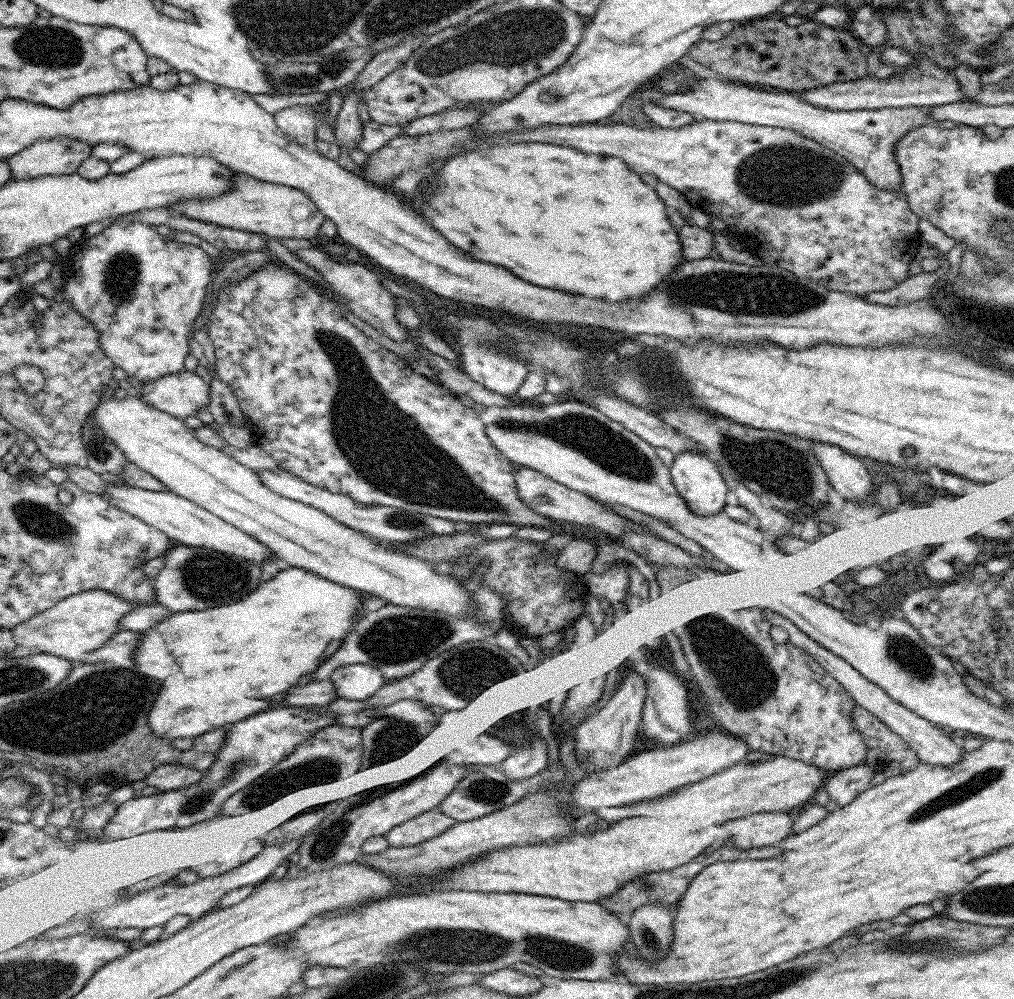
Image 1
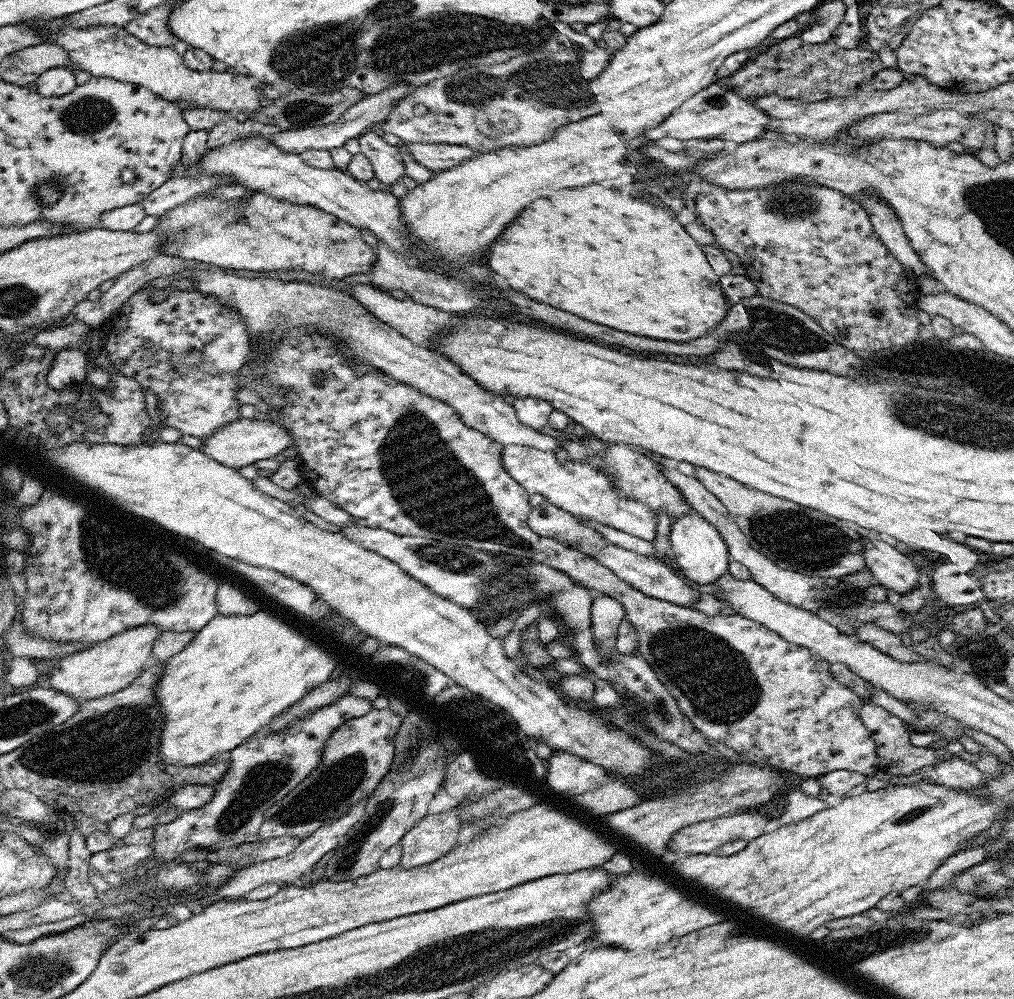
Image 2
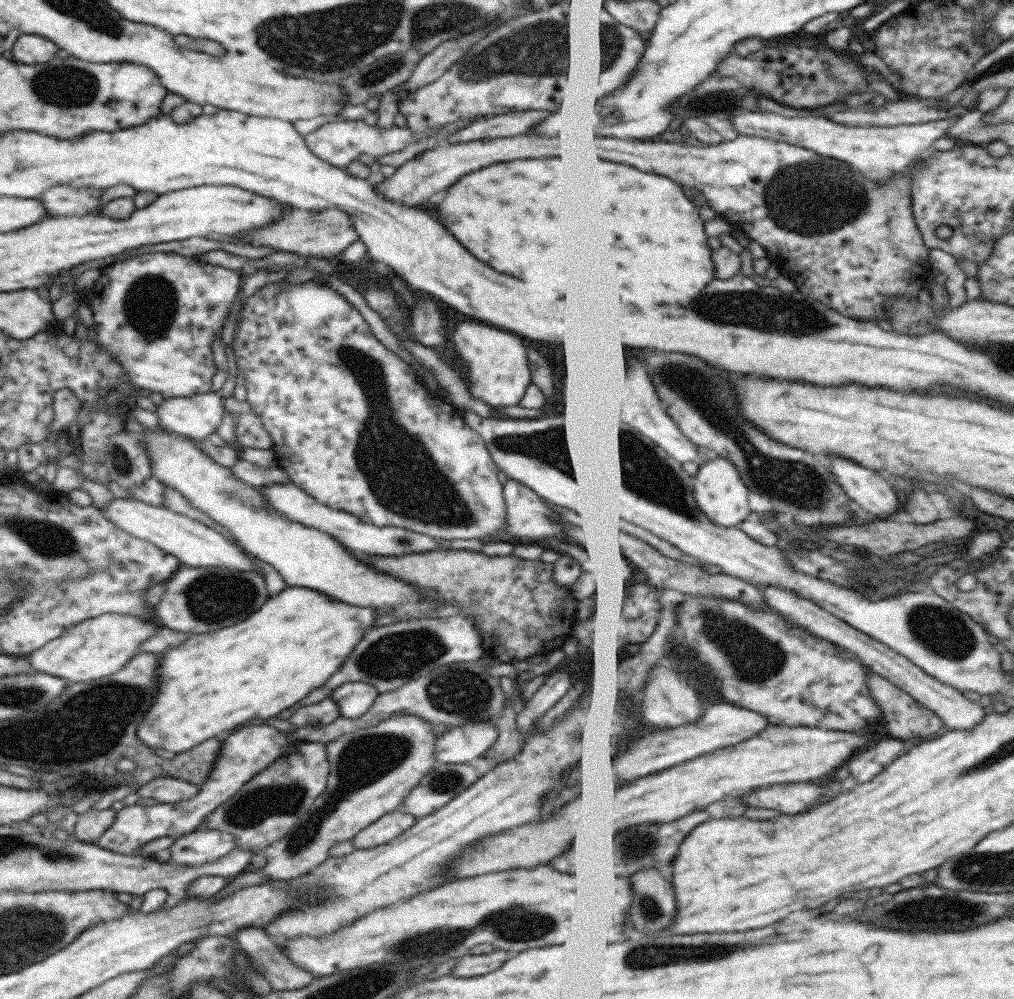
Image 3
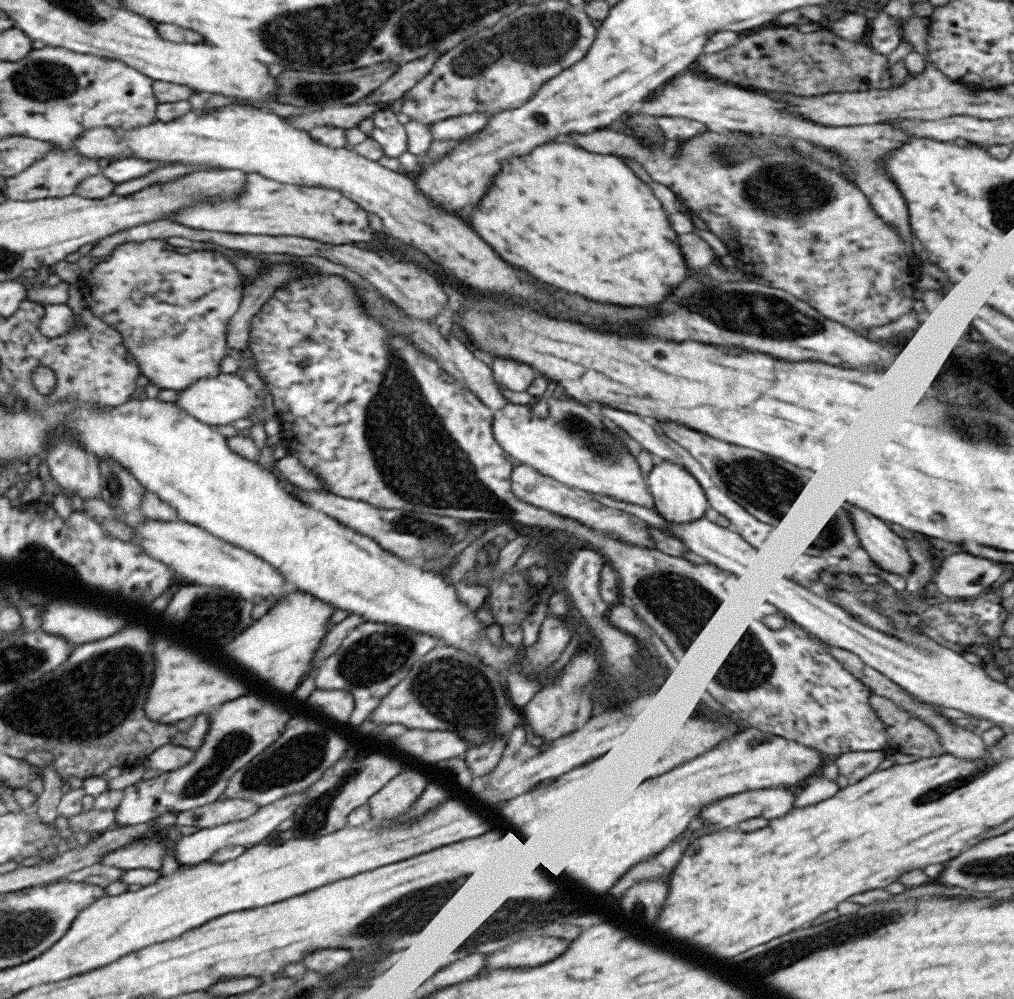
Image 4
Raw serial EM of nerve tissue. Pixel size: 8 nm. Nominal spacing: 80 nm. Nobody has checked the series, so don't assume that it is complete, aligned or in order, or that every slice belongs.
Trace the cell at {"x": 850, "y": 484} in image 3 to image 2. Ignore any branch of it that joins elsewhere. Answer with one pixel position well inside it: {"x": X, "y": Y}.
{"x": 892, "y": 571}

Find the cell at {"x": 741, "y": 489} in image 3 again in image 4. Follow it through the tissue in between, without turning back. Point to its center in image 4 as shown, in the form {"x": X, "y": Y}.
{"x": 678, "y": 497}

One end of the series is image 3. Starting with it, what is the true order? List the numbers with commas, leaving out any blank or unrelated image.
3, 1, 4, 2

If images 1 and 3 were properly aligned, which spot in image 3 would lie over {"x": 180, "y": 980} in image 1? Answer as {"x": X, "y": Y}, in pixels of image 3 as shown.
{"x": 158, "y": 953}

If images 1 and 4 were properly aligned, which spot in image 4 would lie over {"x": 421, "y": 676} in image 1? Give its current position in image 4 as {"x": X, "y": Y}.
{"x": 395, "y": 694}

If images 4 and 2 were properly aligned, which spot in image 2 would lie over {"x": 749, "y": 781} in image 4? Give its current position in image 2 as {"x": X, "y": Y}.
{"x": 732, "y": 808}

